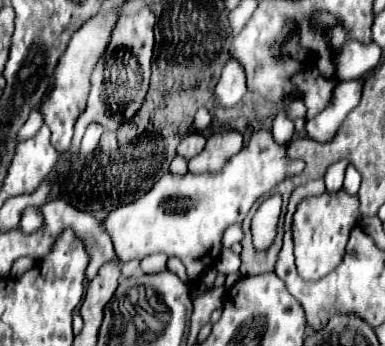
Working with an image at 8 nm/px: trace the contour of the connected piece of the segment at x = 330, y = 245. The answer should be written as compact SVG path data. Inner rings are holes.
M344 189L336 193L324 193L318 197L308 197L298 205L294 213L294 255L298 275L304 281L318 281L326 277L344 257L346 237L350 229L360 223L358 211L358 197L348 195Z

